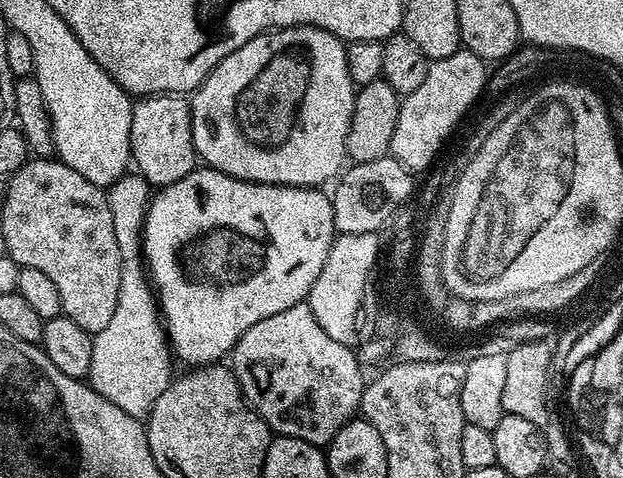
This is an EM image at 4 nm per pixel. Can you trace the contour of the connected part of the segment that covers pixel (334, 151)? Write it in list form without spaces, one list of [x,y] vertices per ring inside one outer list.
[[[302,24],[301,26],[276,28],[269,32],[262,32],[257,38],[245,42],[245,46],[233,50],[233,54],[221,58],[221,62],[217,62],[217,66],[207,75],[205,82],[201,82],[201,86],[190,93],[191,129],[193,130],[193,146],[196,157],[206,167],[216,168],[219,172],[229,174],[233,178],[241,178],[258,184],[319,188],[326,180],[332,179],[331,181],[334,181],[344,167],[343,160],[348,159],[347,139],[351,133],[351,119],[355,113],[356,91],[357,85],[351,81],[347,65],[347,44],[338,40],[329,30],[321,30],[317,26]]]

